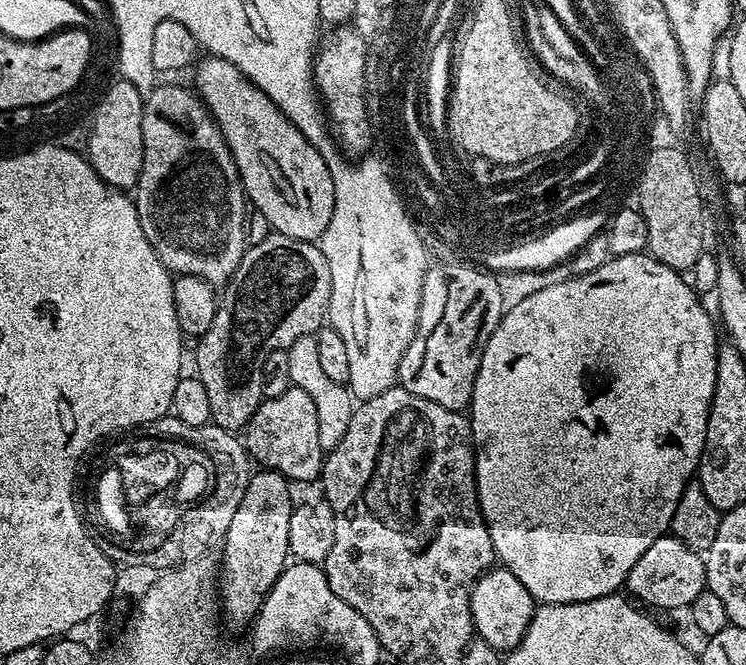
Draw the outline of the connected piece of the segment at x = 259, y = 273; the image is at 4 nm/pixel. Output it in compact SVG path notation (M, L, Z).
M271 231L266 238L262 238L262 242L245 247L238 270L219 297L216 317L210 330L206 330L206 334L195 341L194 375L202 382L202 386L206 386L206 394L210 397L211 423L234 433L247 428L254 410L258 410L261 400L265 399L260 377L264 359L274 350L287 350L294 342L298 342L298 338L311 336L325 327L331 289L330 266L319 243Z

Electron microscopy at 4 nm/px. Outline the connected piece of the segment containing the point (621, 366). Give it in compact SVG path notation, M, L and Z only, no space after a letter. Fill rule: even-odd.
M647 251L625 256L612 256L602 266L598 266L598 270L590 270L590 274L582 274L569 280L556 280L551 282L552 284L546 285L545 288L540 288L537 292L522 297L513 308L511 305L505 311L498 326L488 337L480 359L482 367L478 370L478 378L474 382L474 394L470 405L472 443L476 450L476 493L480 499L480 513L484 515L484 521L490 530L490 542L494 542L497 561L503 567L508 568L510 574L514 574L514 578L518 578L518 582L522 582L522 586L526 586L526 590L530 590L530 594L540 604L577 604L619 593L627 585L630 570L634 570L634 562L638 562L638 558L642 558L642 554L646 554L646 550L650 550L650 546L659 536L663 536L669 531L674 518L674 510L678 506L678 498L682 498L682 490L695 477L696 468L700 465L702 446L706 442L710 402L714 398L714 382L718 370L718 358L716 357L718 339L716 340L716 328L712 325L711 314L700 305L701 297L691 283L685 277L683 280L680 276L683 275L677 269L658 262Z

